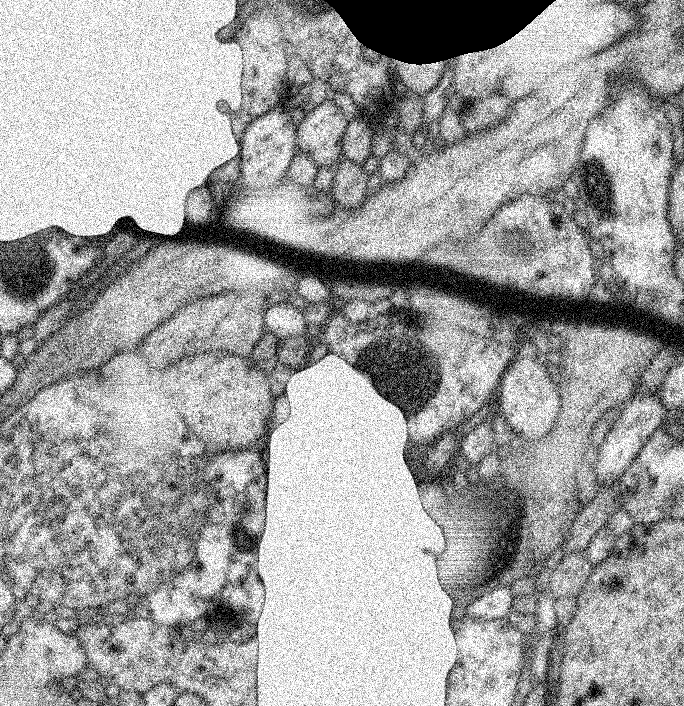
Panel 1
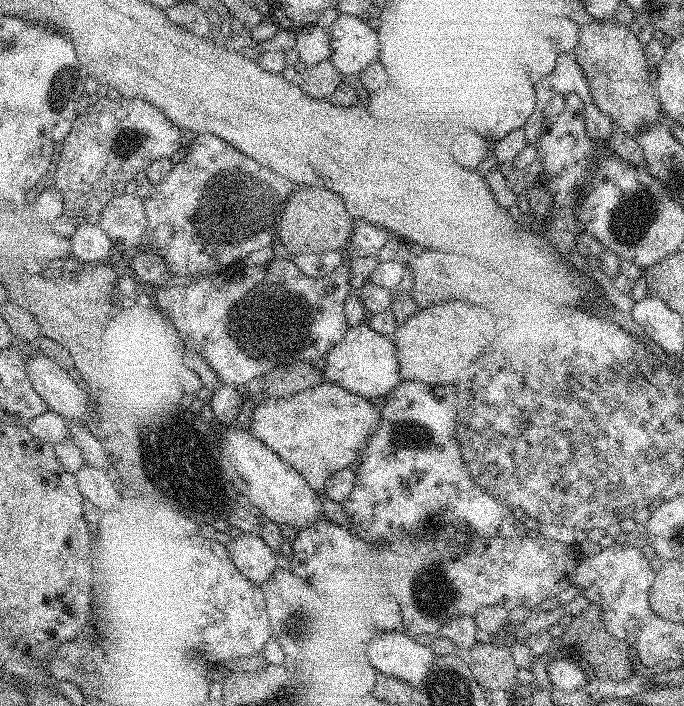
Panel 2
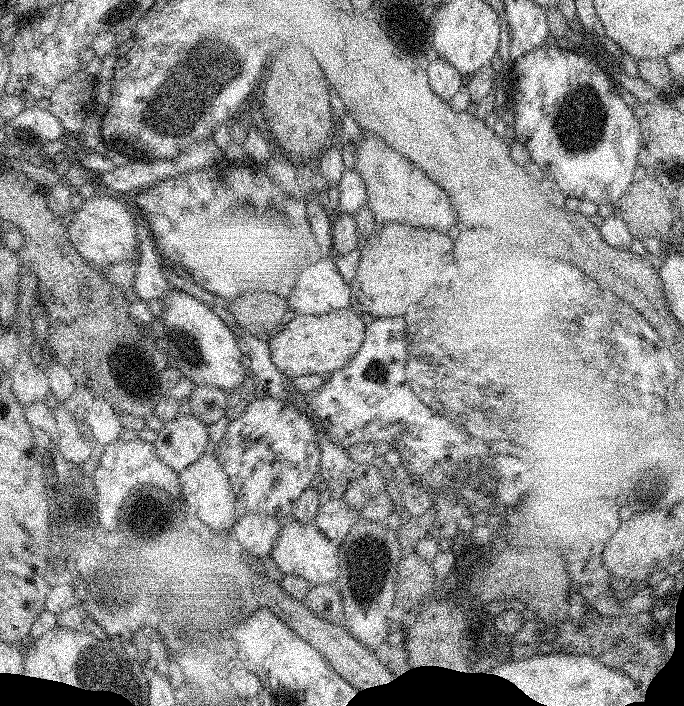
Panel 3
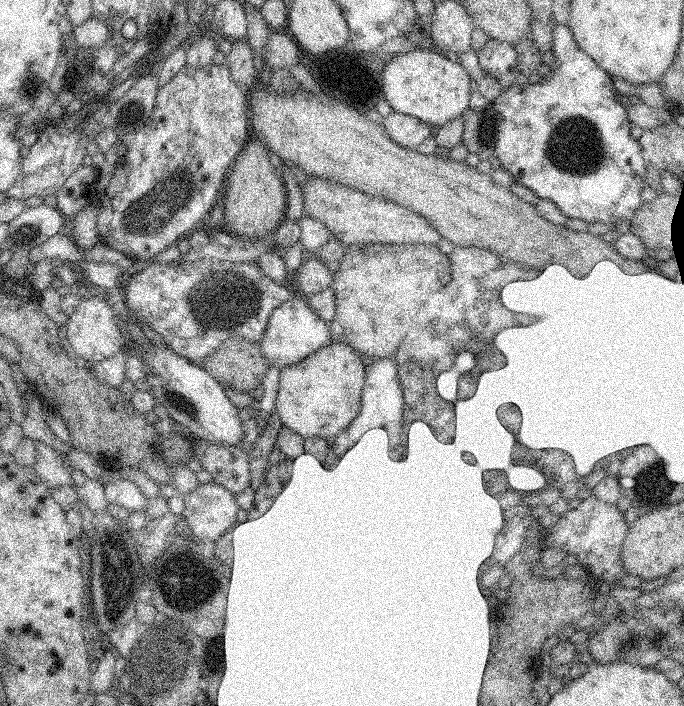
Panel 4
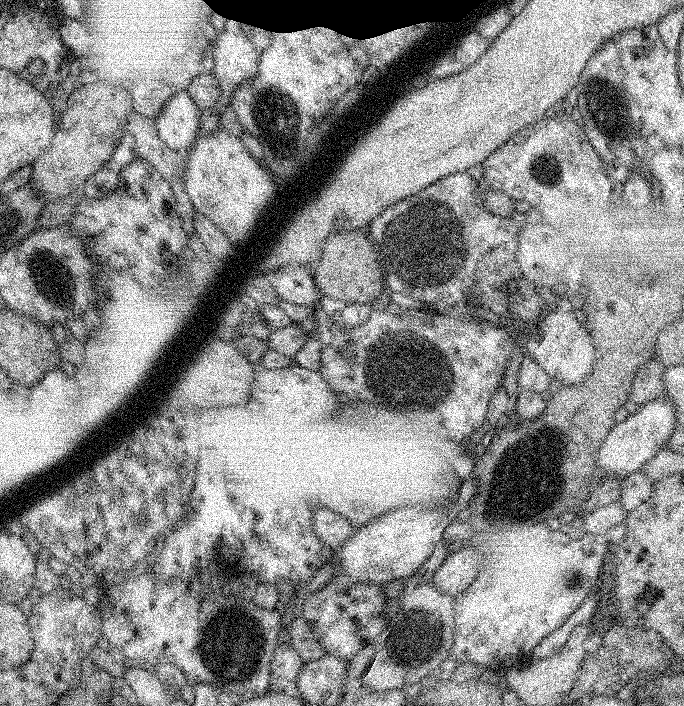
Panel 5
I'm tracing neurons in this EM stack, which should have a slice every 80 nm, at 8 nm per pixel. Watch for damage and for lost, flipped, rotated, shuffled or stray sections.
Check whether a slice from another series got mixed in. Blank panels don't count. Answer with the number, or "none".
none

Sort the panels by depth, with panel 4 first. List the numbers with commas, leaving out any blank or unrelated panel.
4, 3, 1, 2, 5

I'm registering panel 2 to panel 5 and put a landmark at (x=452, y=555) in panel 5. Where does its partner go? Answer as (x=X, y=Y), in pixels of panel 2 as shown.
(x=265, y=547)

